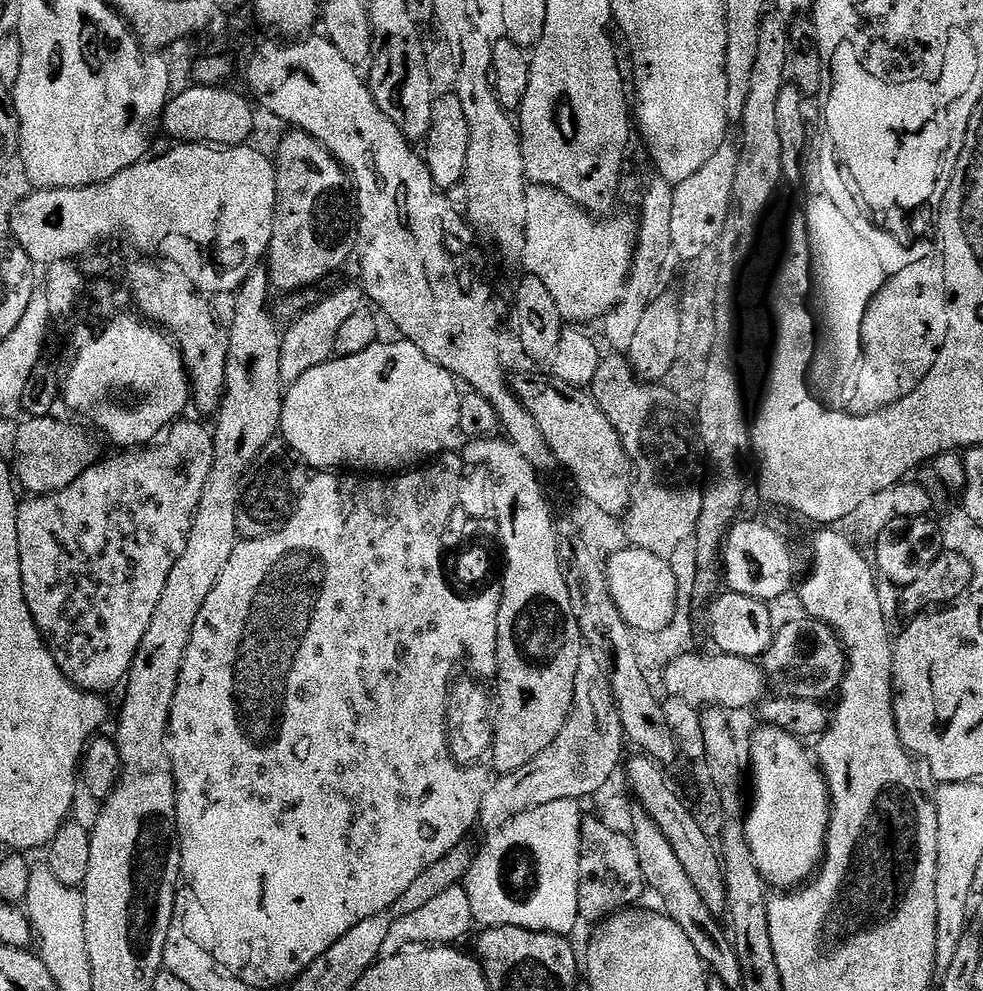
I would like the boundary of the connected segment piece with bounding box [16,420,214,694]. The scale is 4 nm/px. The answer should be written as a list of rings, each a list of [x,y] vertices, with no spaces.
[[[180,420],[177,424],[169,426],[168,433],[157,444],[140,448],[137,452],[124,452],[121,456],[110,457],[109,460],[97,459],[82,475],[74,478],[70,486],[57,492],[49,492],[46,496],[32,496],[25,504],[23,501],[17,507],[18,554],[22,562],[22,586],[26,606],[38,626],[40,635],[44,637],[44,643],[52,649],[52,656],[58,662],[62,674],[66,674],[71,684],[77,684],[82,691],[108,694],[111,688],[119,689],[125,683],[138,654],[138,646],[142,646],[142,638],[146,638],[150,618],[154,618],[154,610],[158,610],[158,598],[162,598],[162,590],[166,590],[166,578],[170,578],[174,562],[178,562],[178,558],[182,558],[182,550],[186,550],[192,519],[196,516],[196,507],[202,498],[202,486],[206,486],[206,478],[213,462],[212,432],[192,420]]]

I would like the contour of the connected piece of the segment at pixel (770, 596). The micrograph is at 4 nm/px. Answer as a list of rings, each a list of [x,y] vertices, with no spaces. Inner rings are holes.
[[[744,520],[733,524],[722,549],[722,580],[738,594],[773,602],[784,596],[797,583],[796,556],[784,536],[779,536],[768,524],[760,520]]]

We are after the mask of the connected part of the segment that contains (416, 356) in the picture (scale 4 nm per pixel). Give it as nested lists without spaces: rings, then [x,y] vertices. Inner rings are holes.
[[[396,338],[393,344],[377,342],[358,354],[336,356],[320,366],[314,366],[312,370],[306,370],[306,374],[302,374],[302,378],[298,378],[298,382],[287,385],[286,391],[283,393],[284,409],[280,415],[279,431],[282,433],[284,441],[295,450],[296,455],[312,470],[359,470],[364,474],[380,474],[385,471],[385,469],[383,470],[384,464],[397,464],[397,469],[404,470],[409,465],[416,466],[429,458],[441,455],[446,448],[444,443],[452,435],[457,435],[460,426],[460,398],[462,392],[461,389],[458,390],[456,387],[458,387],[456,377],[442,366],[438,366],[438,362],[431,360],[427,354],[410,341]]]

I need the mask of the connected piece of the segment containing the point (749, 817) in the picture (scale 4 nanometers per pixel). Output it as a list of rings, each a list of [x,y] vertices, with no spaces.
[[[758,728],[752,736],[752,745],[746,748],[747,763],[748,760],[752,763],[752,800],[750,796],[744,822],[746,842],[750,842],[750,854],[765,885],[776,890],[795,890],[817,875],[816,867],[826,856],[830,819],[828,782],[800,738],[780,728]]]

